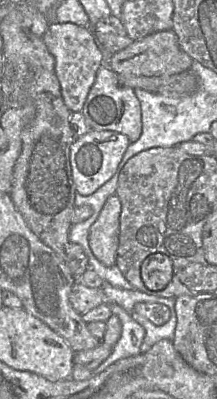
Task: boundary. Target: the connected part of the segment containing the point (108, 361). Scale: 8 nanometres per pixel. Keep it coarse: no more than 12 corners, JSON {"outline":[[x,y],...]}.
{"outline":[[115,303],[108,304],[121,322],[121,336],[111,354],[94,370],[141,353],[145,329]]}

